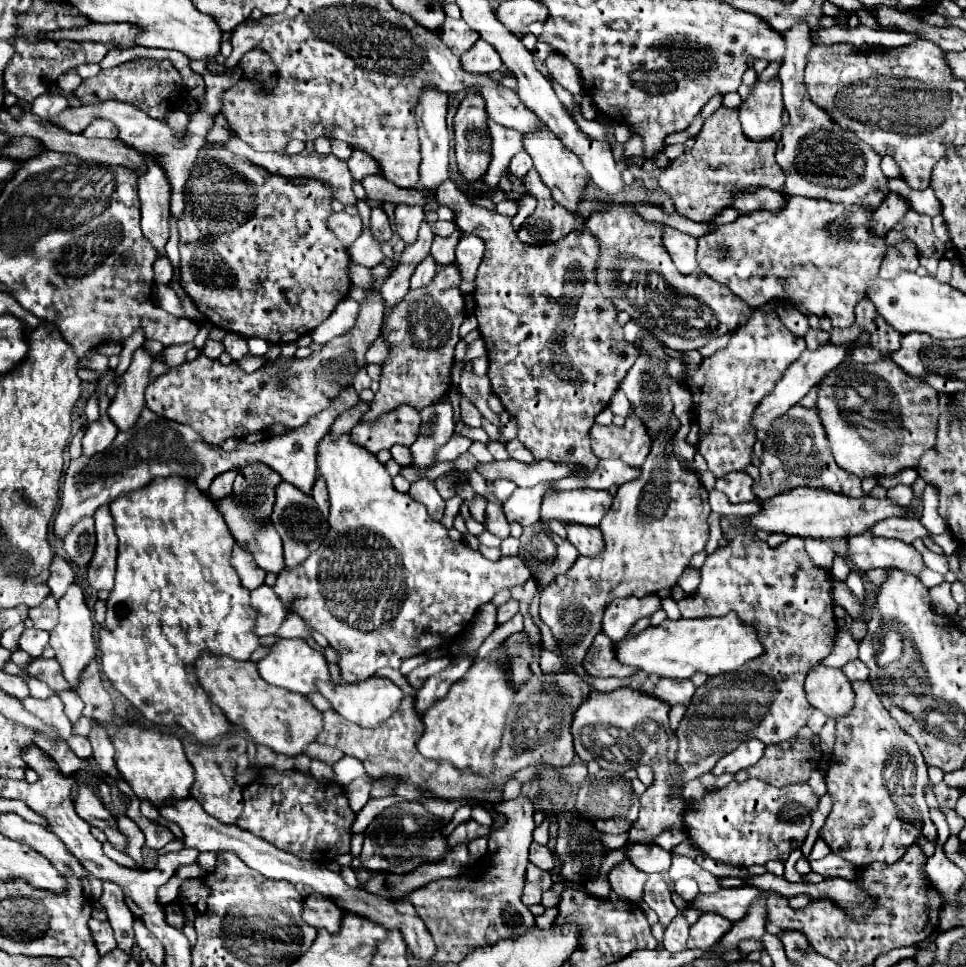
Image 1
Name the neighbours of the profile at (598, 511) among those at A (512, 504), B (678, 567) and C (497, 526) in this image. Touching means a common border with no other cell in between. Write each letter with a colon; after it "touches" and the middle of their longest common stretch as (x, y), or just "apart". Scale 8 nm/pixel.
A: touches (542, 503)
B: touches (607, 511)
C: apart

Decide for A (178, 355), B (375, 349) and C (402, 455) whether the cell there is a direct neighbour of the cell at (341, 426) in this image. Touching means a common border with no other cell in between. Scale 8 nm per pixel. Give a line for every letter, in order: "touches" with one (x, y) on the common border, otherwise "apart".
A: apart
B: apart
C: apart

